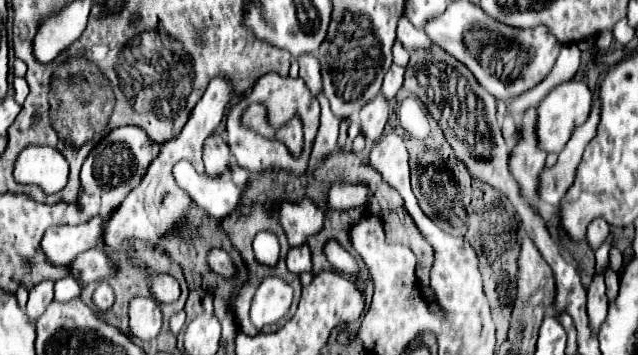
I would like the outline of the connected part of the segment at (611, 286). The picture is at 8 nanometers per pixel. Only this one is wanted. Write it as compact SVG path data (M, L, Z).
M608 269L608 273L606 273L606 295L608 295L608 301L614 301L614 297L618 295L618 287L620 287L618 273Z

